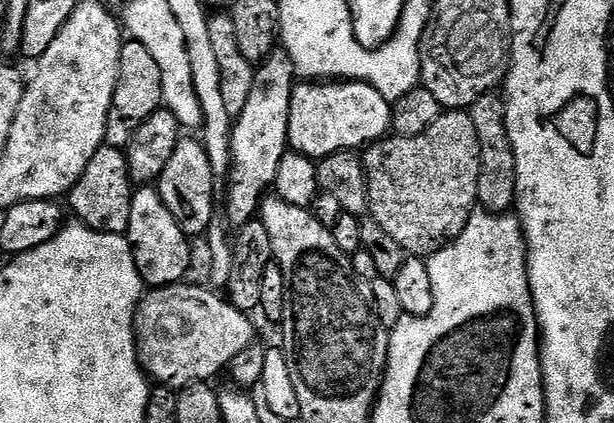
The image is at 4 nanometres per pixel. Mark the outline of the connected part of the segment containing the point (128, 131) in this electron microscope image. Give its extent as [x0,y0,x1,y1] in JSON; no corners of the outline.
[104,38,162,149]

